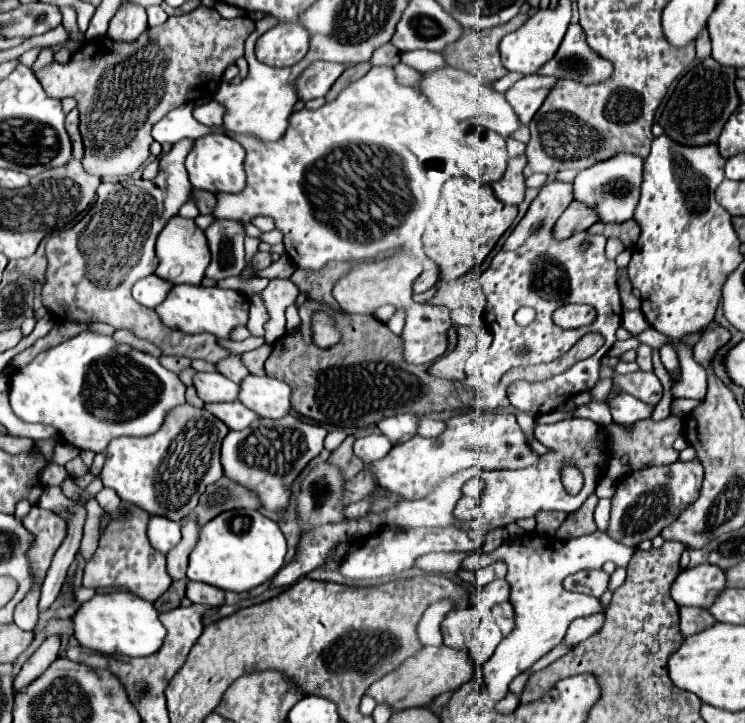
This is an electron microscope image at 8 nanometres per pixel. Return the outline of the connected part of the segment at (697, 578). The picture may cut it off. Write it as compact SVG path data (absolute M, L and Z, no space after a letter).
M698 565L684 569L672 583L670 595L682 607L708 607L726 587L724 571L716 565Z

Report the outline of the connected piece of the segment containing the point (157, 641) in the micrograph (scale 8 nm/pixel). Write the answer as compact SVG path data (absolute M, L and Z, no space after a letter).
M126 591L96 593L90 601L78 607L72 621L74 621L74 637L78 639L78 643L82 647L106 655L146 657L158 651L166 637L166 629L158 621L158 611L154 609L154 605Z

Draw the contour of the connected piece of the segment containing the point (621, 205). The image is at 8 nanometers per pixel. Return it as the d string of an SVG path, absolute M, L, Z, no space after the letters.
M618 153L612 159L600 161L578 173L574 179L574 199L588 203L592 209L600 213L600 221L604 223L624 223L632 219L634 209L640 199L640 183L642 183L642 159L632 153Z

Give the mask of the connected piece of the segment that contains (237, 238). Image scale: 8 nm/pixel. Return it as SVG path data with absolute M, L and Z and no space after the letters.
M218 219L206 229L206 239L212 251L212 261L206 269L206 277L220 281L242 273L246 267L244 237L246 233L240 221Z

